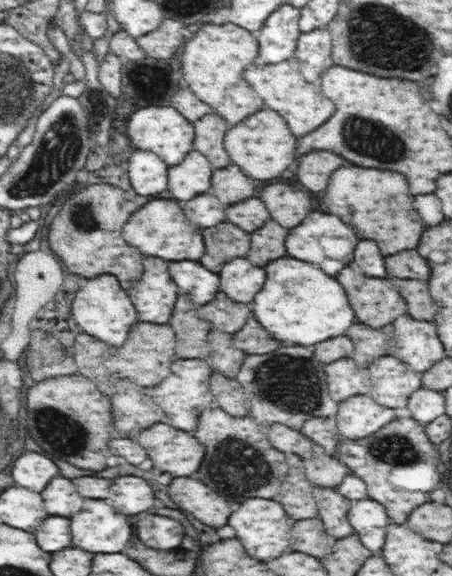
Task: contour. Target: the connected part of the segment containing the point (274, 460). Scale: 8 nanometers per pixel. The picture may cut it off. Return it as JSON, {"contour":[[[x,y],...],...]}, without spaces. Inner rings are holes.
{"contour":[[[215,405],[204,409],[197,428],[190,433],[206,445],[204,465],[196,479],[212,487],[228,503],[236,503],[236,507],[252,497],[274,500],[290,469],[285,454],[271,447],[265,432],[266,428],[250,415],[234,417]]]}

